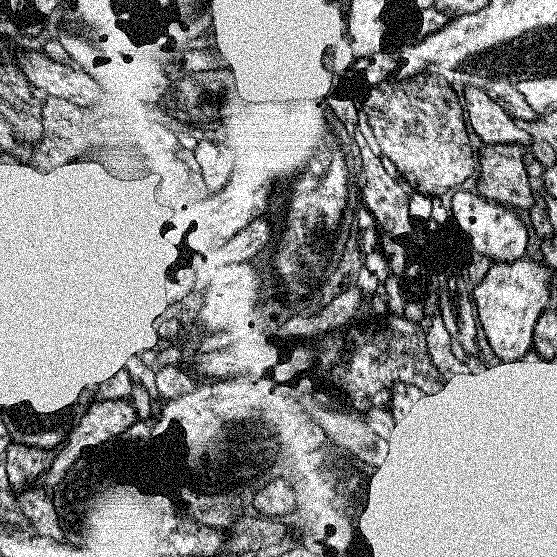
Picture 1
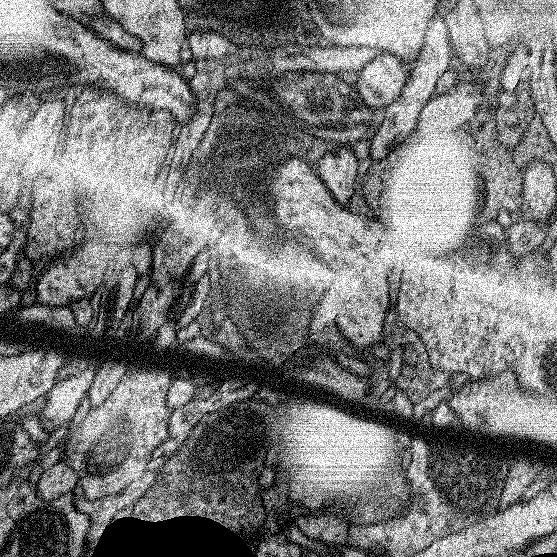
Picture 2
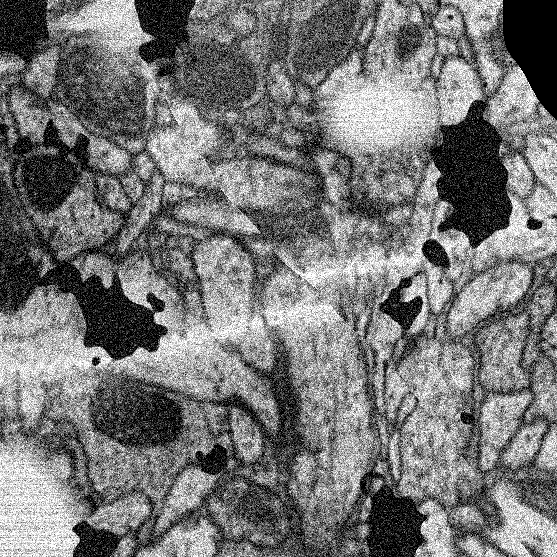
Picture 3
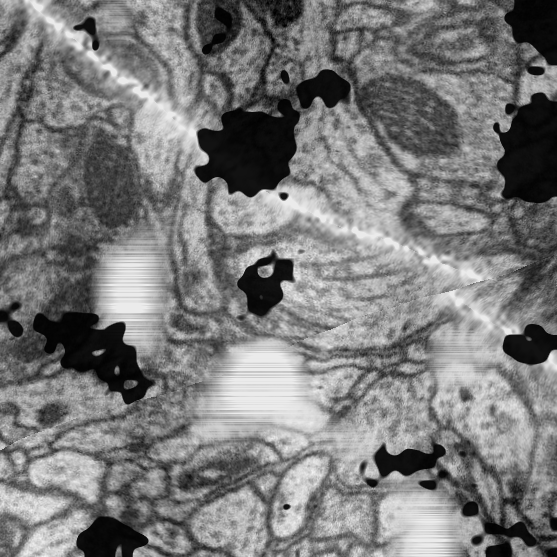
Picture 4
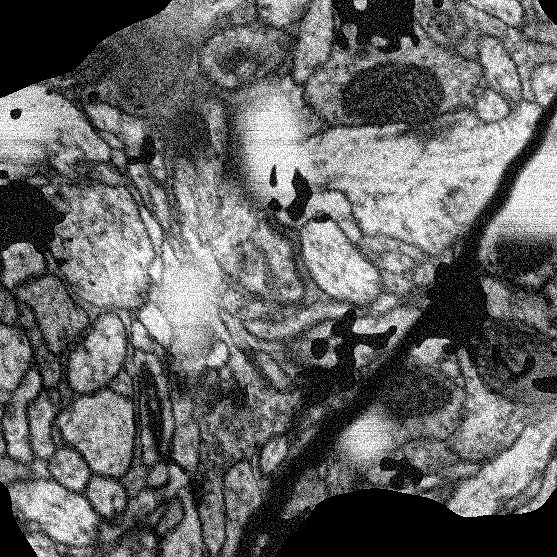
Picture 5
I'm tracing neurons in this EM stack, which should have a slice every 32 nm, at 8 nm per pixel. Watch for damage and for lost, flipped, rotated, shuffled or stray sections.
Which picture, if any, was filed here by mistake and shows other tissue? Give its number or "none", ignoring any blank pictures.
none

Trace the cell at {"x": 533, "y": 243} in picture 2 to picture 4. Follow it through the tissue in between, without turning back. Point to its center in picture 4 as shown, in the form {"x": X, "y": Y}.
{"x": 346, "y": 44}

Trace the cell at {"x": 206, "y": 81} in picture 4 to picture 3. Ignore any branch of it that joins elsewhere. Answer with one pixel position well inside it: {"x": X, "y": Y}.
{"x": 113, "y": 194}

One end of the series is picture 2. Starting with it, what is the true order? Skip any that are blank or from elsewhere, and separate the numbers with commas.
2, 1, 5, 3, 4

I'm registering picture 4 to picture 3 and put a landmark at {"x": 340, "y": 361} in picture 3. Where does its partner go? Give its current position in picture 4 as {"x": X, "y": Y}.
{"x": 344, "y": 304}

